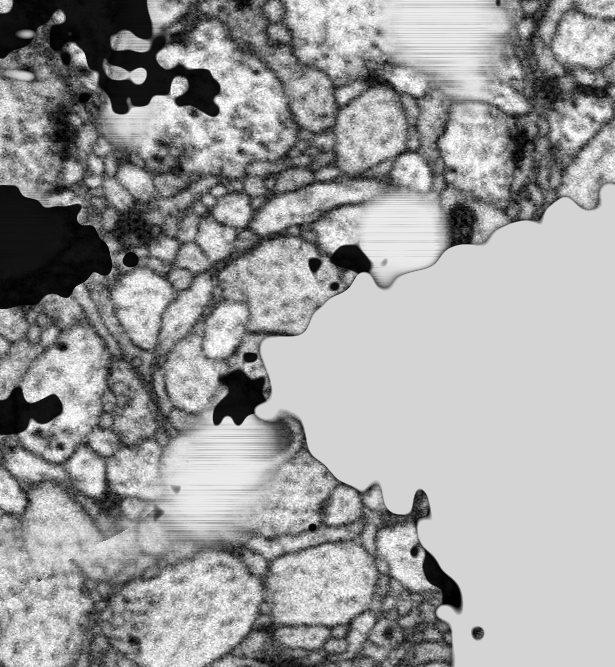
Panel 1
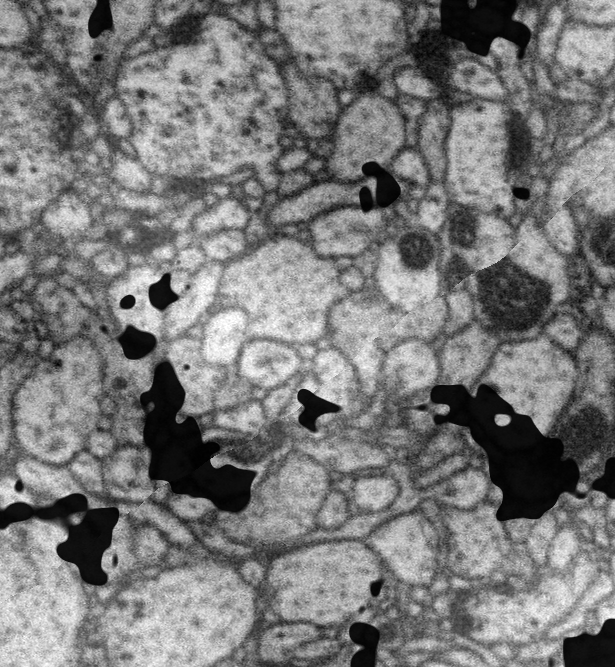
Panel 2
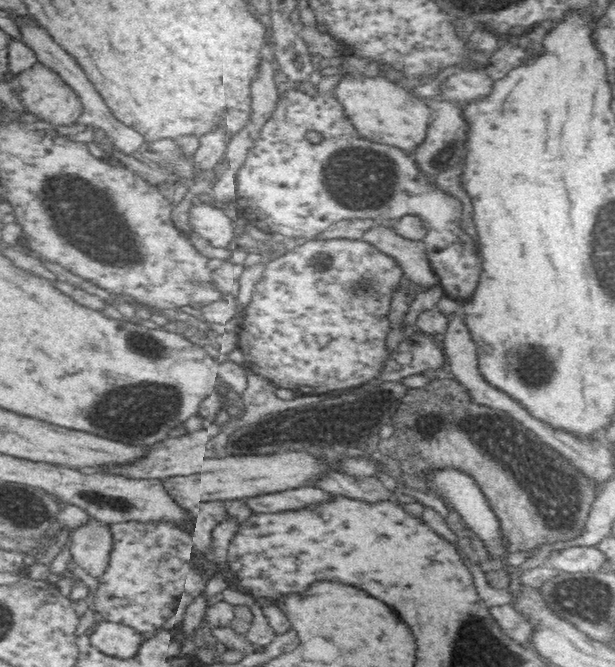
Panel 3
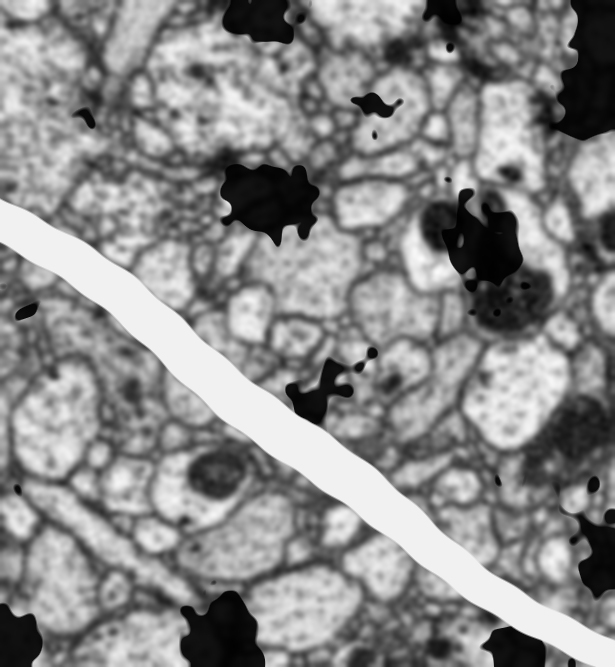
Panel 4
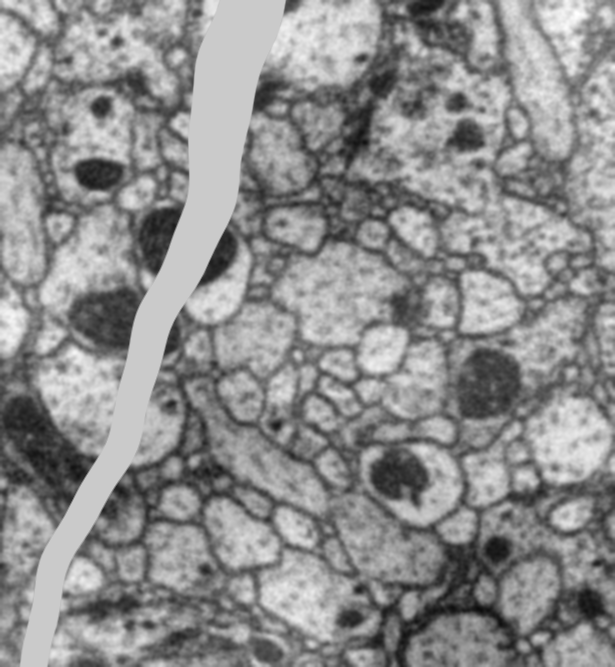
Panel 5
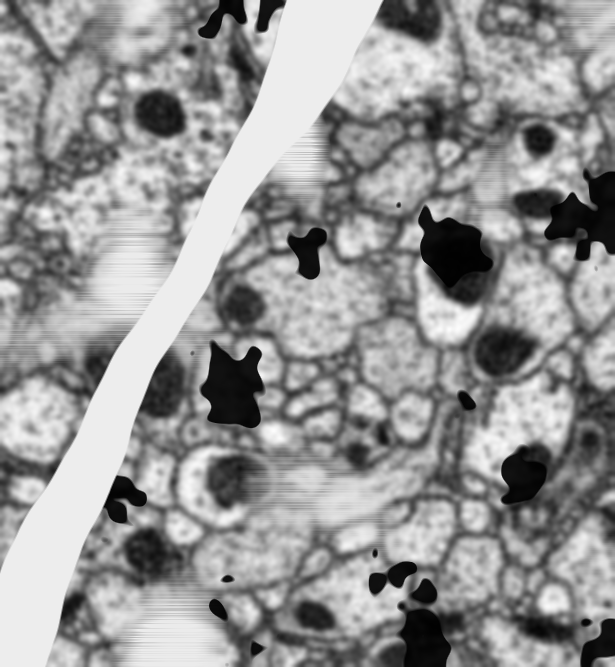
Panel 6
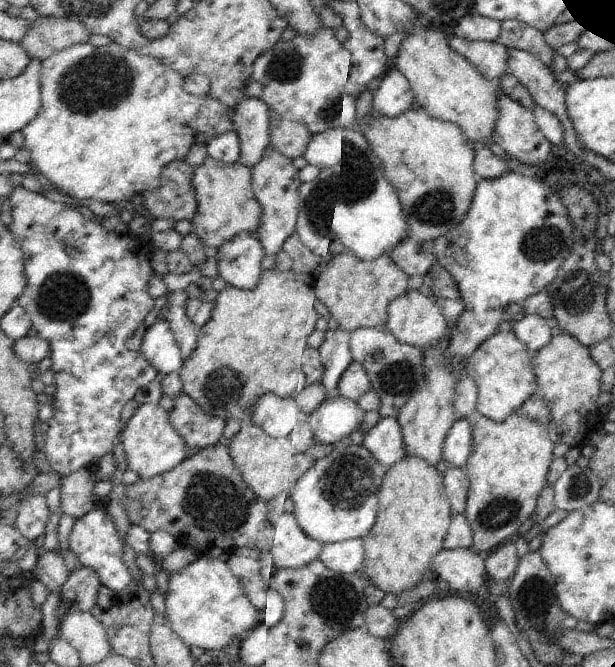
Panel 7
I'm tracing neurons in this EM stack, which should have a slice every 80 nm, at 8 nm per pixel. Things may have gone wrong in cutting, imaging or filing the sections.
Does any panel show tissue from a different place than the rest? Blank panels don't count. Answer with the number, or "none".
3

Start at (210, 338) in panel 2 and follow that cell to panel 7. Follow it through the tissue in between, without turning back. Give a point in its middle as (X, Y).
(277, 417)

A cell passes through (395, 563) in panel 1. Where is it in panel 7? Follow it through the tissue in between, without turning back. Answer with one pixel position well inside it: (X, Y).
(501, 366)

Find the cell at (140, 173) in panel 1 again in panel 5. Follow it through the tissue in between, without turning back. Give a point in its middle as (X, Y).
(513, 158)

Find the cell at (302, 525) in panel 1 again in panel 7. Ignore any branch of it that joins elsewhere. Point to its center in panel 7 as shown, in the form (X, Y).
(414, 515)

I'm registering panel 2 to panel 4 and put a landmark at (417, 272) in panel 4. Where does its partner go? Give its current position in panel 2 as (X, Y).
(390, 299)

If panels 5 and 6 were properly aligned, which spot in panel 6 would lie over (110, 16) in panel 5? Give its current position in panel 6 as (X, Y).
(537, 48)

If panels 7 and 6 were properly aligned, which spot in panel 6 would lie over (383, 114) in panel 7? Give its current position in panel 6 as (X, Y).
(536, 261)

